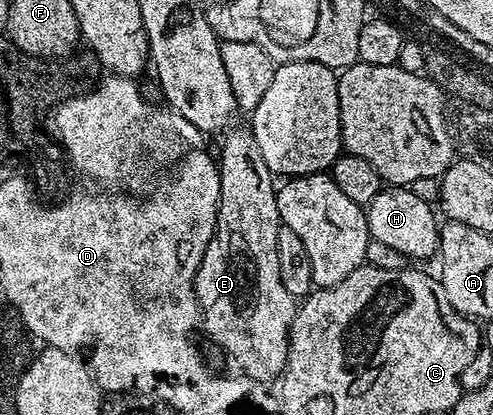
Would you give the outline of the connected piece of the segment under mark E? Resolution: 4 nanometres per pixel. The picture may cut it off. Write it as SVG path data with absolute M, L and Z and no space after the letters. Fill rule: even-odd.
M234 125L232 128L224 131L223 137L225 139L221 142L221 158L219 154L221 203L219 204L219 212L217 213L217 229L213 231L209 243L209 253L202 260L201 267L197 269L197 280L195 283L197 305L200 313L203 315L203 330L206 330L223 349L230 350L233 353L234 360L245 369L242 371L250 378L270 380L269 378L273 377L276 379L285 369L285 362L289 358L293 319L297 317L298 307L295 305L295 299L291 296L291 292L287 292L287 288L283 288L283 276L279 276L279 248L277 245L279 244L279 232L282 225L279 208L277 207L278 187L275 185L275 175L267 168L267 164L263 160L263 152L259 152L259 144L255 140L252 129L248 125L236 126Z

